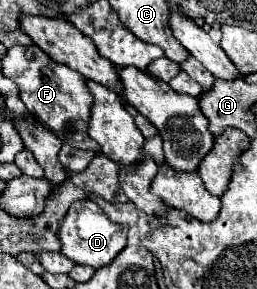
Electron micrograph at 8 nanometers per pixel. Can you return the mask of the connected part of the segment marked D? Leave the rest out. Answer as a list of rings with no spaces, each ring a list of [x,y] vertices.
[[[77,200],[69,212],[65,214],[63,222],[61,222],[61,230],[59,230],[59,238],[61,238],[61,254],[65,254],[69,260],[73,260],[75,264],[87,264],[93,268],[103,268],[107,266],[127,244],[125,232],[119,224],[113,224],[103,210],[93,202],[93,200]]]

